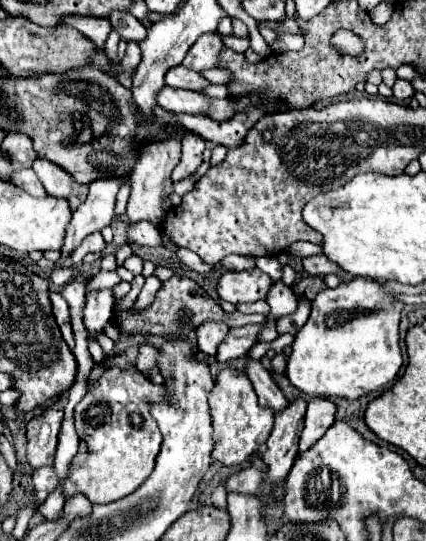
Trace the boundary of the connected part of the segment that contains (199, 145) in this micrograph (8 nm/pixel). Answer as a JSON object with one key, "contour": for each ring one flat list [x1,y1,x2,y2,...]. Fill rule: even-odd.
{"contour":[[189,133,183,137,183,151,181,151,181,161,173,169,173,181,181,181,197,171,197,167,203,163,203,151,205,151,205,139]]}

